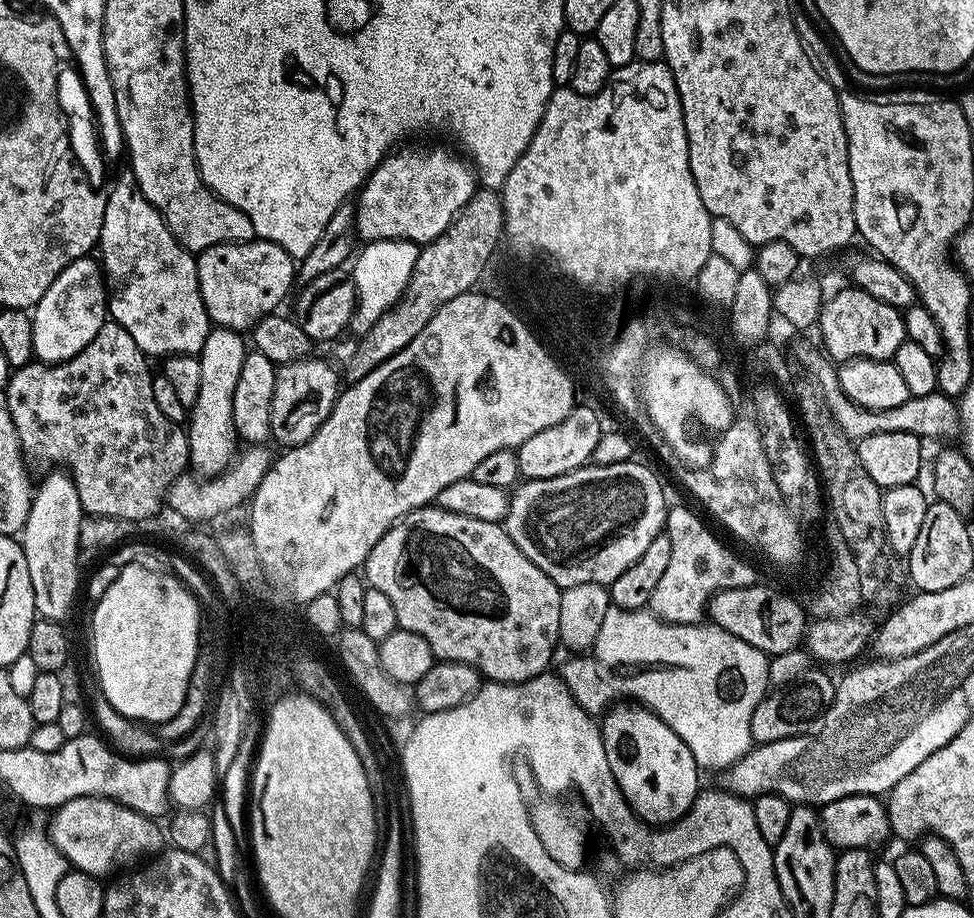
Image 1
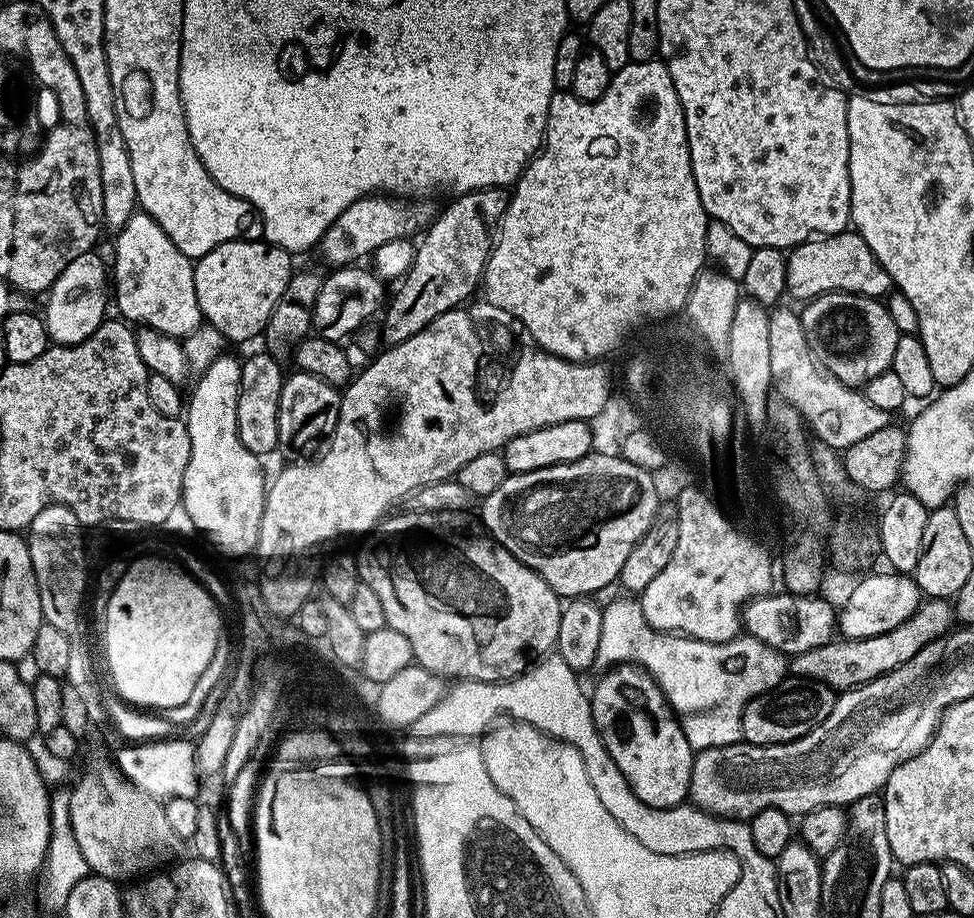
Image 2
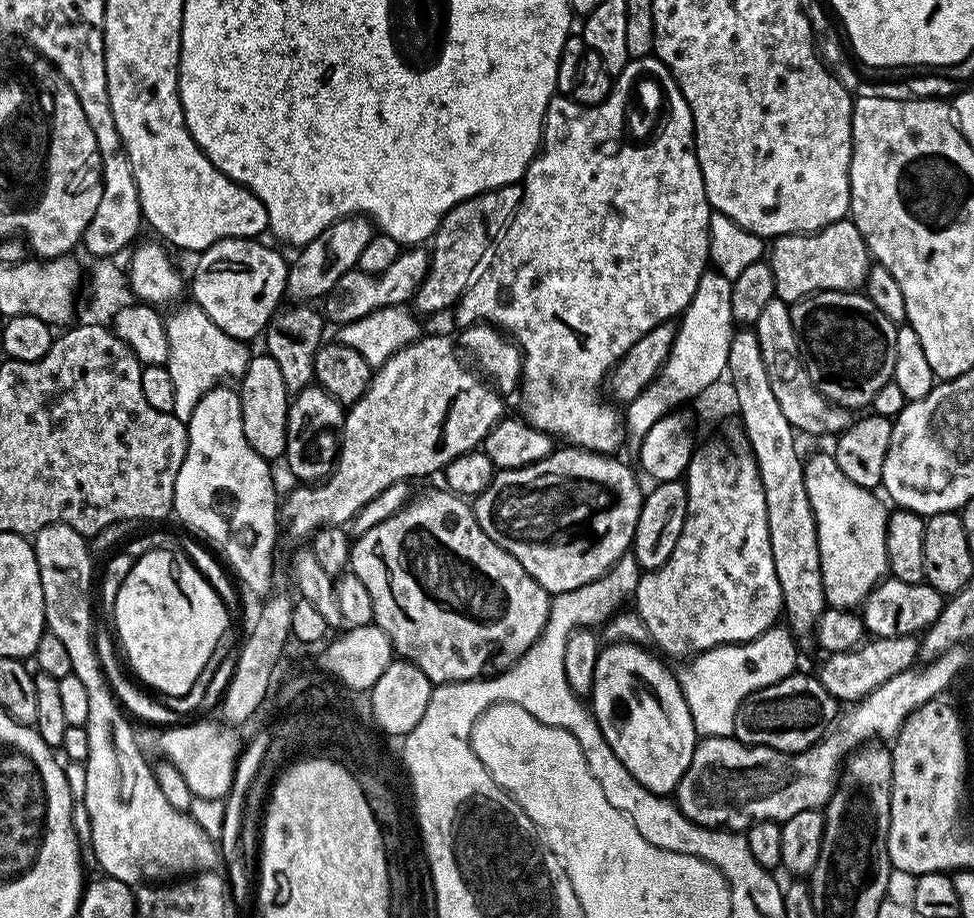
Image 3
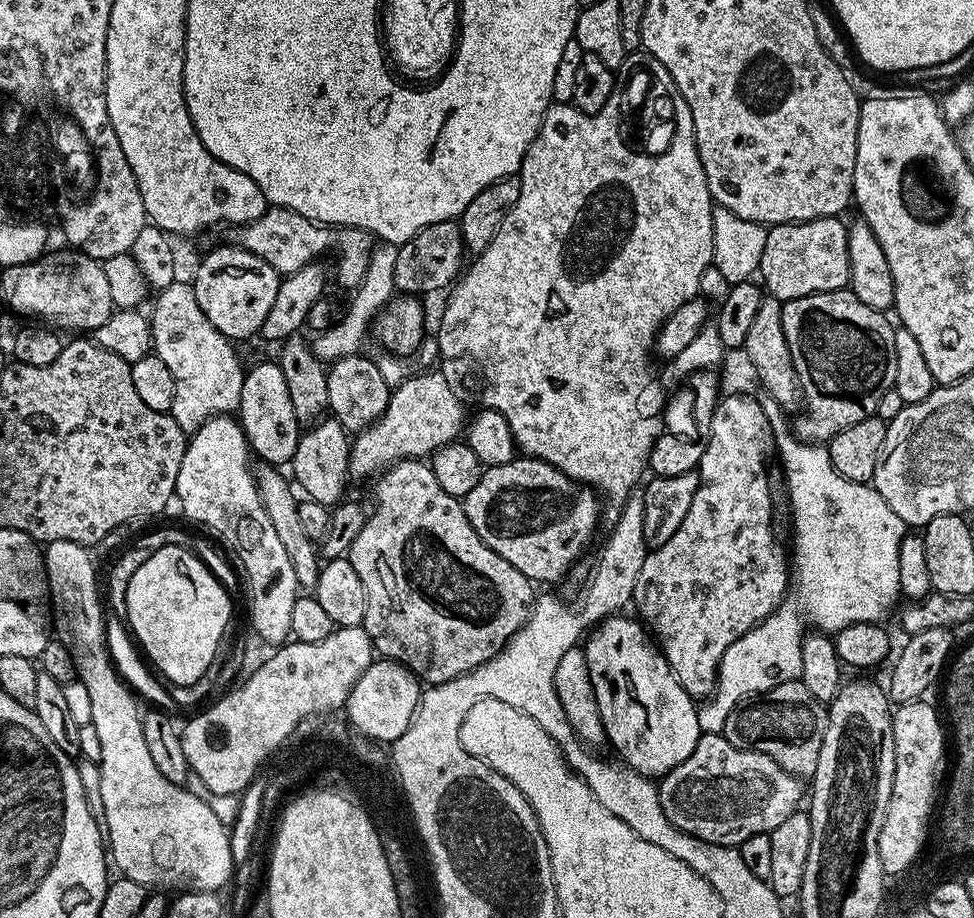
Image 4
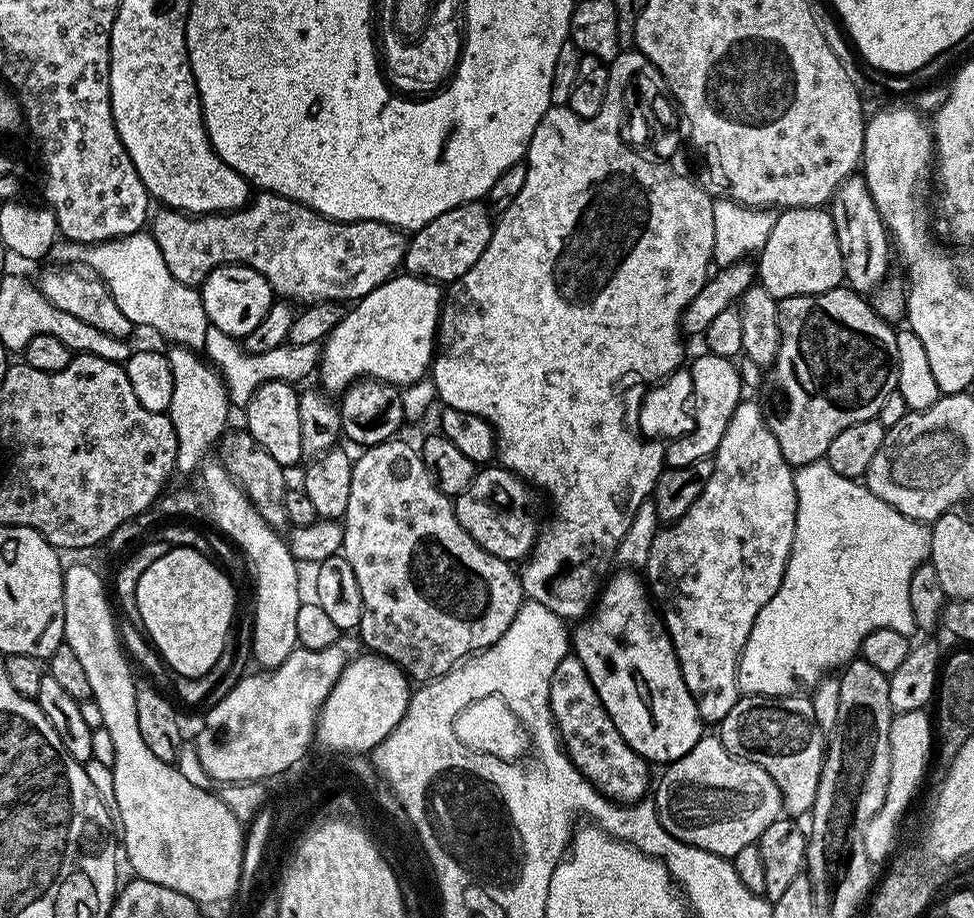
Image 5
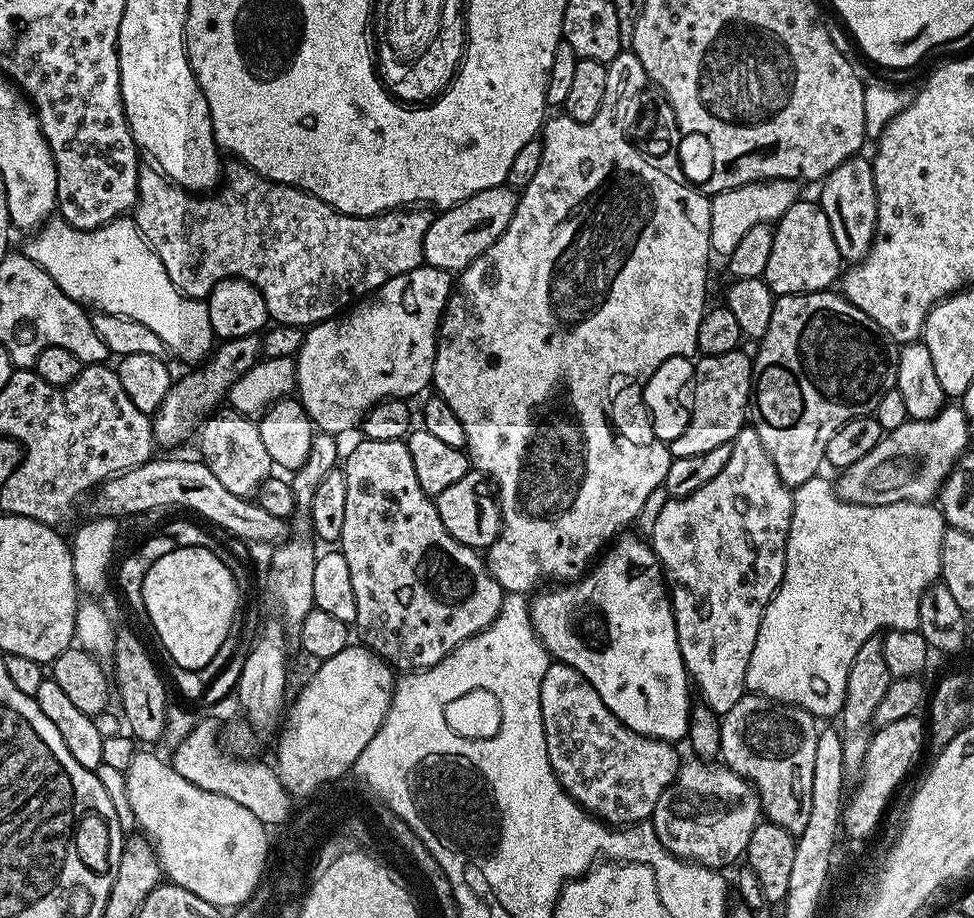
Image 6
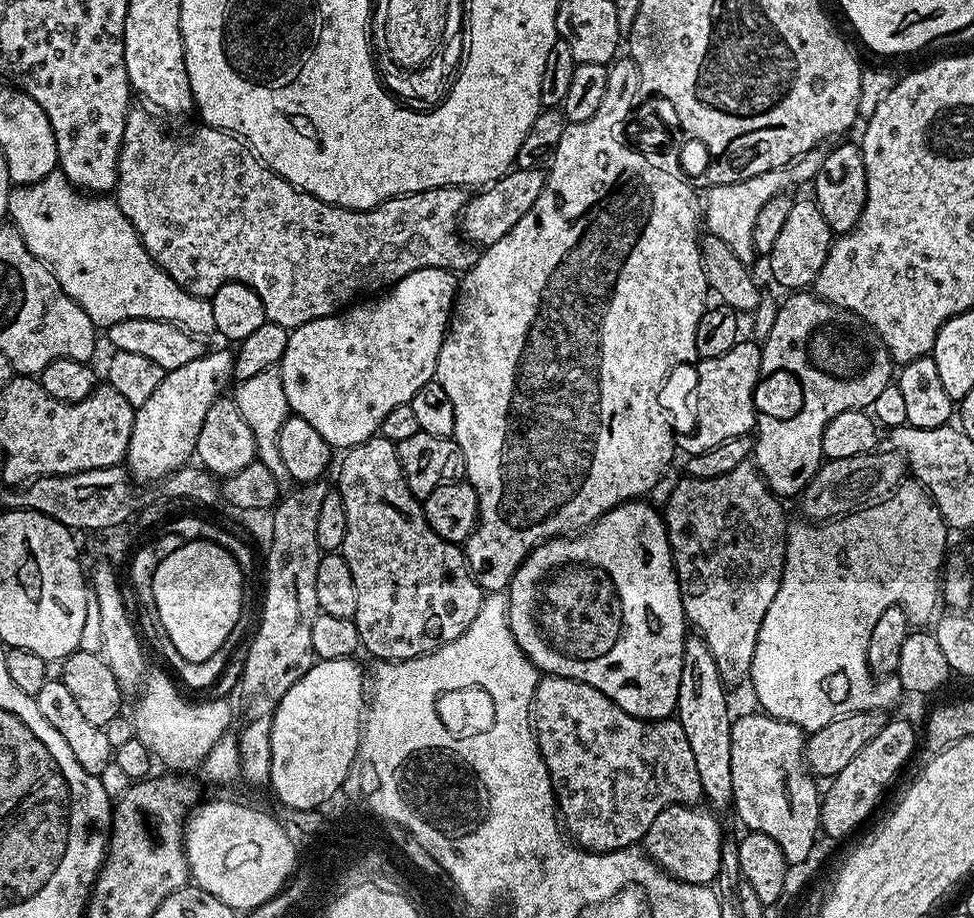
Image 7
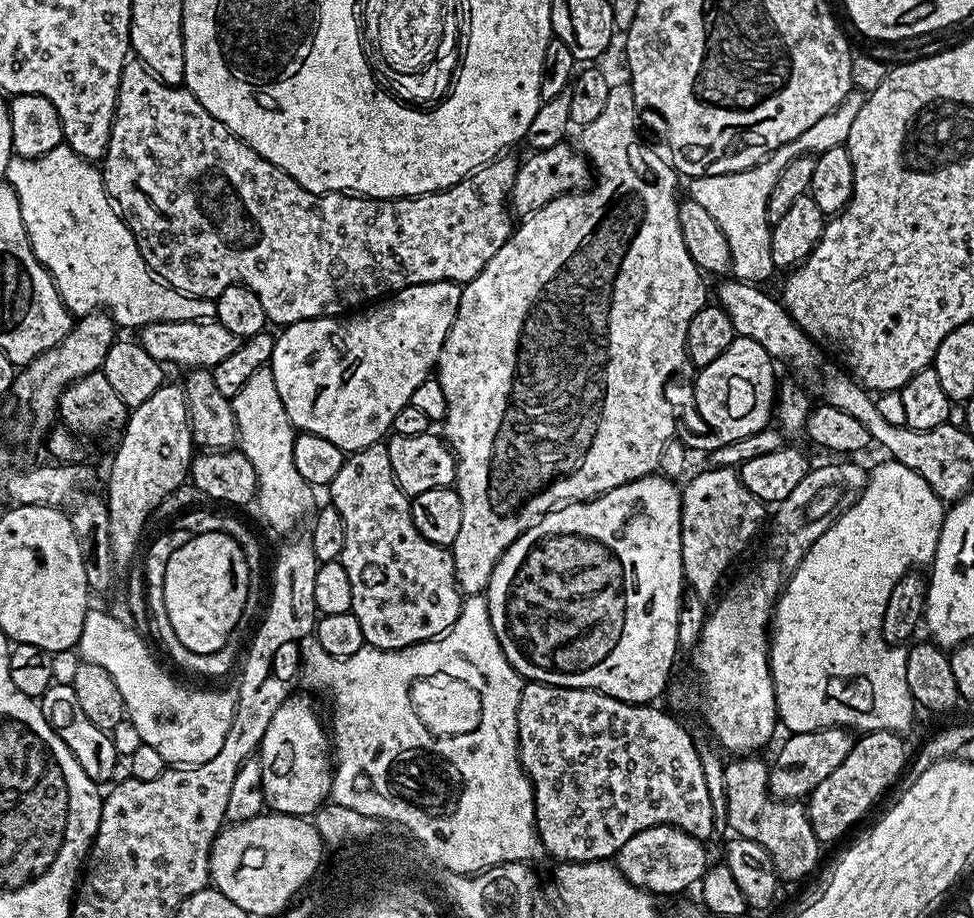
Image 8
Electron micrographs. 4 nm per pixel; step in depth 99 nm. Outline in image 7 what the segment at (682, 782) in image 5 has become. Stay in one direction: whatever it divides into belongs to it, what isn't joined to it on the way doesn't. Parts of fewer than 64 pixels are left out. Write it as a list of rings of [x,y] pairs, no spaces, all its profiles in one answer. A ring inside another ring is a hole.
[[[671,804],[646,830],[642,847],[663,872],[669,872],[676,880],[687,884],[711,885],[719,868],[719,854],[726,839],[720,833],[720,824],[707,807],[692,804]]]

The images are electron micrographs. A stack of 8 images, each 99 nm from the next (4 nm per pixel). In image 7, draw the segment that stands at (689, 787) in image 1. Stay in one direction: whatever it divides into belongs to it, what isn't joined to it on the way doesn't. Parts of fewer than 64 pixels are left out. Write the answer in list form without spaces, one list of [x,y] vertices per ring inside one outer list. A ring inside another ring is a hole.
[[[644,498],[628,500],[625,504],[611,508],[575,535],[554,536],[533,548],[512,575],[512,581],[508,583],[506,589],[508,626],[512,631],[514,642],[522,654],[535,666],[537,672],[586,682],[594,686],[594,690],[606,694],[606,698],[610,698],[622,710],[626,710],[626,714],[637,716],[640,720],[667,720],[675,713],[678,702],[678,682],[682,674],[686,621],[680,597],[680,584],[676,580],[676,568],[672,564],[672,547],[668,541],[668,531],[664,529],[664,517],[657,509],[655,512],[647,504],[648,502]]]

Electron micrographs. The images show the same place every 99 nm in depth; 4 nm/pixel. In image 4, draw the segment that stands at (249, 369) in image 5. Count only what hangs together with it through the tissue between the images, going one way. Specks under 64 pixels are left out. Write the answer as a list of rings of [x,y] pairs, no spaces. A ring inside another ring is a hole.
[[[377,243],[370,254],[370,266],[364,275],[364,281],[355,289],[352,305],[346,308],[338,323],[324,332],[317,332],[311,337],[312,352],[325,362],[340,360],[344,356],[354,356],[361,351],[364,339],[370,336],[376,315],[380,309],[393,299],[397,291],[394,282],[394,266],[398,266],[398,247],[395,244]]]

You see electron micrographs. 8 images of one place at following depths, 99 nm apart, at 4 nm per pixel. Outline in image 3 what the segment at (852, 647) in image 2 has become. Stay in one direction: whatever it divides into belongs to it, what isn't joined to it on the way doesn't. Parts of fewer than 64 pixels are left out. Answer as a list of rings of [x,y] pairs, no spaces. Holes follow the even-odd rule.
[[[914,636],[872,638],[848,652],[833,652],[823,657],[818,679],[832,696],[833,701],[855,702],[870,695],[882,682],[890,682],[898,674],[907,672],[918,658],[918,640]]]

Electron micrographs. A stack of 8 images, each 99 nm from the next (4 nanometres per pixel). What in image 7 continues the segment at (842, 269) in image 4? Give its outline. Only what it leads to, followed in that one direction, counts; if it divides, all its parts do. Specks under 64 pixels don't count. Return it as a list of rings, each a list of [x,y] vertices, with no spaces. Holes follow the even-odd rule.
[[[793,199],[790,215],[774,242],[774,250],[766,254],[768,268],[772,271],[772,280],[787,290],[804,290],[815,285],[816,276],[820,273],[822,262],[826,262],[826,254],[830,250],[834,233],[822,218],[822,210],[818,210],[815,199]]]

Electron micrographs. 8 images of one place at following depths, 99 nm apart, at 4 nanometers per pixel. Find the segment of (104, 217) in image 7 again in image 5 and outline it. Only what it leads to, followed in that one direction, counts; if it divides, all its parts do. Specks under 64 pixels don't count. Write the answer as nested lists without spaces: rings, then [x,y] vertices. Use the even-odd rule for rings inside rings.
[[[144,230],[123,236],[117,240],[107,240],[101,244],[73,244],[60,242],[55,245],[54,256],[64,266],[83,266],[96,276],[110,290],[118,310],[130,318],[133,326],[153,328],[160,336],[165,336],[173,345],[200,350],[206,342],[208,315],[202,306],[199,291],[193,285],[178,282],[158,250],[158,242]]]

